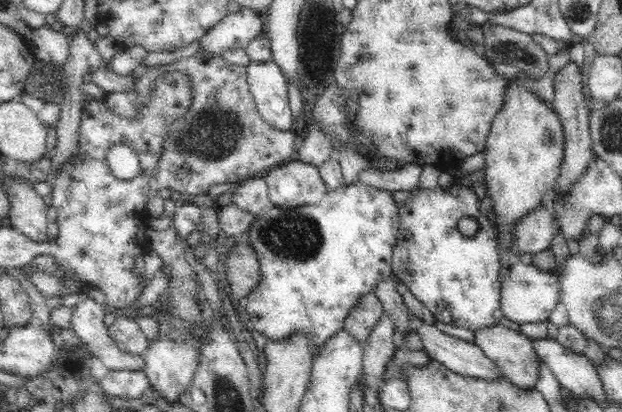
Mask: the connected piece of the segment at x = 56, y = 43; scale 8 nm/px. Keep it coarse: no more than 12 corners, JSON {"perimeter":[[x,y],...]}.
{"perimeter":[[49,24],[31,30],[36,60],[66,64],[68,36]]}

